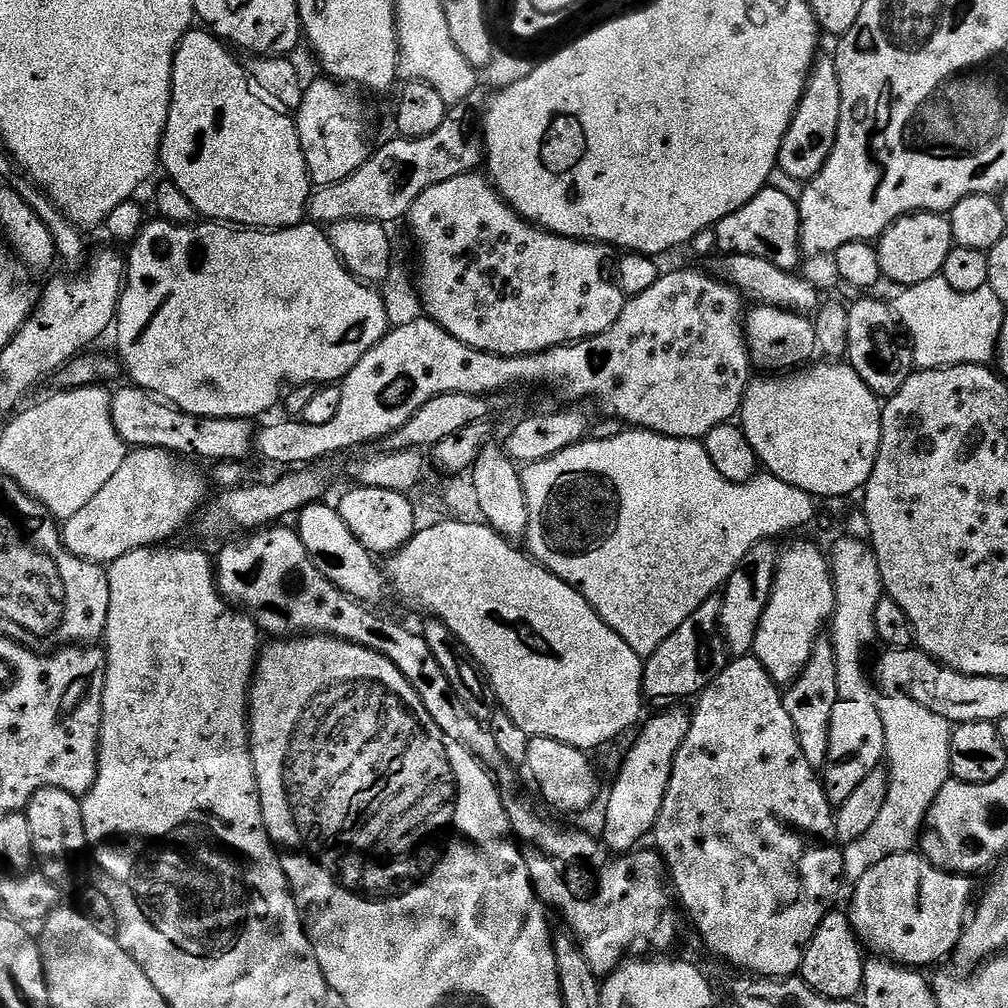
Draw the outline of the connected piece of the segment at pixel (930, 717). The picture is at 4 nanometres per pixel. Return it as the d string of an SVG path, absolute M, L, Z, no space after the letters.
M884 691L888 692L877 695L875 699L878 714L882 714L886 756L889 761L892 759L892 768L887 769L888 793L882 814L878 814L874 826L866 830L855 846L847 849L846 872L852 878L858 878L870 865L882 862L882 858L890 858L896 852L911 852L917 847L930 806L952 776L950 746L953 725L950 721L914 702L914 698L905 696L903 692Z

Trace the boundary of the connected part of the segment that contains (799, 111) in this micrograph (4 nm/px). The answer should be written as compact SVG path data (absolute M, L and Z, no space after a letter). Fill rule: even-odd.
M821 55L812 66L804 97L796 107L794 118L786 130L786 138L780 143L779 171L792 180L807 182L813 180L826 166L838 134L838 122L842 114L842 90L838 82L838 70L831 55Z

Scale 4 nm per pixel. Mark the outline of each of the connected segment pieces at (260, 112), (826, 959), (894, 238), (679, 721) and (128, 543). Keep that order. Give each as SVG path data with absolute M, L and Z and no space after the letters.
M189 30L182 38L180 47L176 50L174 66L172 67L172 105L164 131L164 141L160 143L160 164L168 171L167 179L176 185L176 189L192 203L193 209L200 212L201 217L212 222L231 222L236 226L251 226L261 230L275 230L299 224L305 219L310 197L314 191L313 181L308 174L308 163L302 150L300 135L296 129L295 119L287 111L281 110L275 103L269 102L263 95L252 89L244 68L227 52L225 41L217 38L211 31L196 32Z
M833 910L822 918L814 938L809 942L799 975L809 988L828 1000L856 1000L864 987L865 959L865 949L852 928L849 913Z
M909 212L895 220L884 235L879 237L880 271L896 283L896 286L917 284L931 276L941 275L944 263L954 246L952 221L938 212Z
M672 708L643 721L644 729L637 734L632 749L625 754L620 773L608 792L608 805L604 808L605 832L602 840L613 853L624 854L635 849L639 845L636 843L655 829L670 786L674 758L688 733L689 719L687 711L684 713L680 708Z
M147 446L131 449L102 490L63 523L63 545L73 555L88 558L87 561L109 564L135 549L153 547L167 541L164 539L187 519L188 522L207 497L205 480L192 469L178 464L173 456L169 449Z

